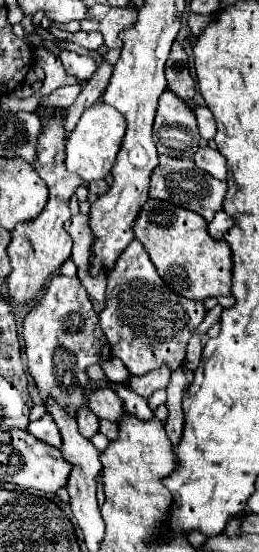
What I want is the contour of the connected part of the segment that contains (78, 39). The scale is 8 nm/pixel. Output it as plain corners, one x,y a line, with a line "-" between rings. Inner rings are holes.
78,31
78,33
70,33
68,39
82,45
82,47
86,47
86,49
98,49
102,45
102,35
98,35
98,33

